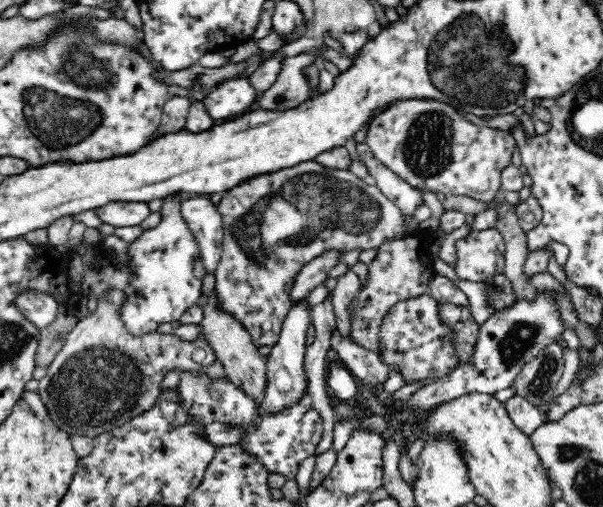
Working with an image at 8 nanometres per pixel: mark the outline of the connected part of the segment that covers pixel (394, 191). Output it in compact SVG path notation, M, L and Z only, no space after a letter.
M365 141L358 143L357 151L360 153L364 166L368 169L369 177L374 179L374 184L380 192L400 209L404 217L414 216L418 208L424 205L423 192L411 187L392 170L388 170L388 167L376 159L374 152Z

